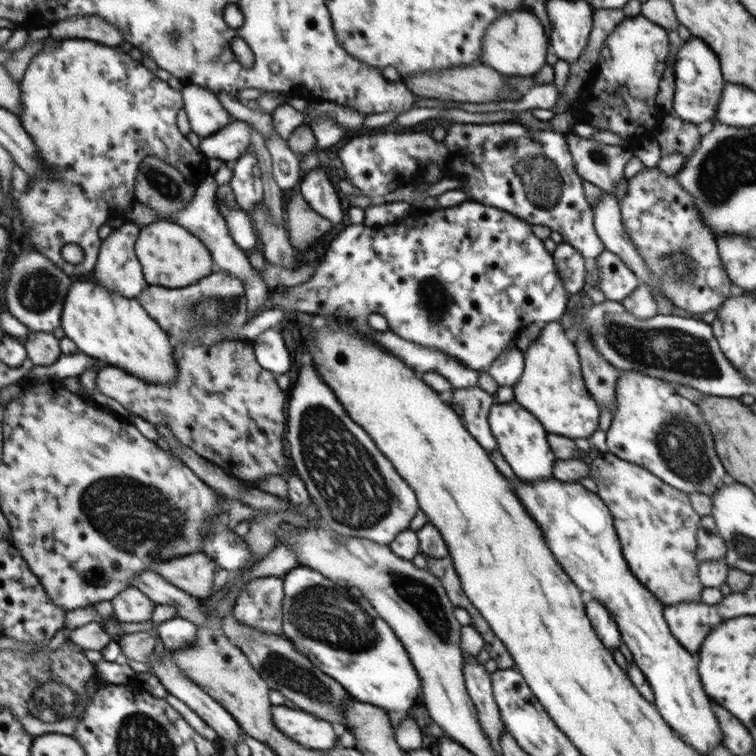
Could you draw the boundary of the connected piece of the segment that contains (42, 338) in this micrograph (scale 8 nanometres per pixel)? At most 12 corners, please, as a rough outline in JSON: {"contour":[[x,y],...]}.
{"contour":[[29,331],[27,356],[34,366],[55,364],[62,353],[54,333]]}

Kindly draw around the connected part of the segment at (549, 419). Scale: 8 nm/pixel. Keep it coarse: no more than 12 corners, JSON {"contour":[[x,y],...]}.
{"contour":[[556,321],[523,355],[515,401],[547,433],[589,439],[601,410]]}

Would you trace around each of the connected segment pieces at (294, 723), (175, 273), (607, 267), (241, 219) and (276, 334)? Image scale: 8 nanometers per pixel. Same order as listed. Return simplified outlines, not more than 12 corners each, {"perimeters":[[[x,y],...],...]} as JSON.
{"perimeters":[[[272,705],[274,725],[290,741],[318,751],[338,743],[332,724]],[[154,221],[135,243],[149,285],[184,288],[216,270],[182,225]],[[613,252],[589,263],[600,269],[597,288],[621,302],[640,284]],[[215,202],[230,237],[244,251],[258,246],[251,216]],[[281,329],[252,341],[257,362],[276,377],[292,360]]]}

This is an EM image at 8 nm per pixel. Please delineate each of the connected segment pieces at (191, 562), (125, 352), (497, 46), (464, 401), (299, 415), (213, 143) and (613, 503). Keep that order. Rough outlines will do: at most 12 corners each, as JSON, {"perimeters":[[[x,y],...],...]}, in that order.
{"perimeters":[[[200,552],[155,562],[151,570],[201,599],[216,565]],[[74,280],[61,327],[80,352],[148,384],[174,344],[136,299]],[[508,12],[486,29],[480,63],[507,77],[547,64],[536,15]],[[479,386],[454,388],[466,430],[489,453],[497,440],[489,425],[493,395]],[[314,364],[288,390],[294,470],[342,536],[389,545],[412,487]],[[233,120],[197,146],[234,162],[251,146],[250,124]],[[610,452],[589,477],[634,576],[700,603],[689,493]]]}

